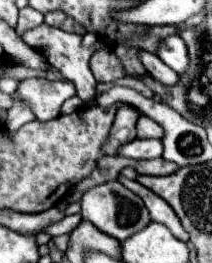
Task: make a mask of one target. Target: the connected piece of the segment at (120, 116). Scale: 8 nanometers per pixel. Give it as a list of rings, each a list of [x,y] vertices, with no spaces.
[[[123,102],[117,108],[115,122],[113,122],[113,128],[111,128],[111,136],[109,136],[109,142],[105,146],[107,156],[115,156],[119,146],[123,146],[125,142],[131,142],[135,138],[135,122],[137,122],[137,118],[139,118],[139,114],[131,104]]]

